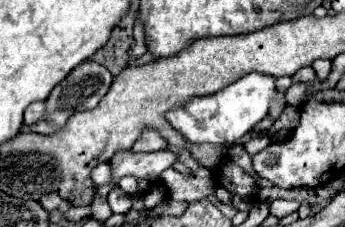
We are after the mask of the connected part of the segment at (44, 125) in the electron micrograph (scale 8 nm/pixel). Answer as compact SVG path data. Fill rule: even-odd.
M84 61L82 65L78 65L62 83L58 83L50 97L46 99L46 115L40 123L32 125L32 127L22 127L22 131L36 131L36 133L56 133L58 129L62 129L66 125L66 121L74 115L74 113L80 113L80 111L88 111L88 109L94 109L100 99L106 95L106 91L110 89L110 83L112 83L112 73L96 63L96 61Z

